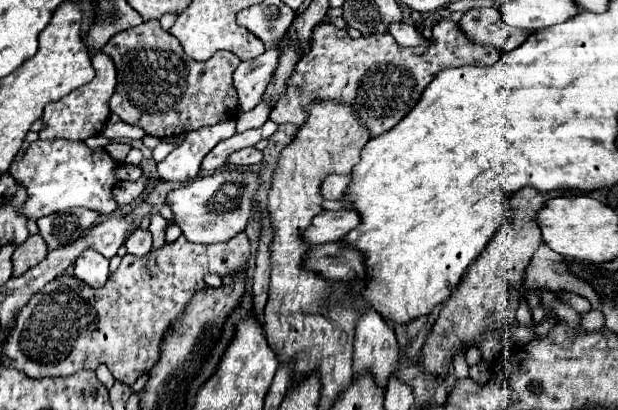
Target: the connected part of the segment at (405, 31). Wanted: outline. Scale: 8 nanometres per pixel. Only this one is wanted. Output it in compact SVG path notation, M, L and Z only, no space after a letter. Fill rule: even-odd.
M392 23L392 25L388 25L388 31L392 33L392 37L400 45L426 45L428 43L424 39L424 35L416 27L412 27L408 23Z

